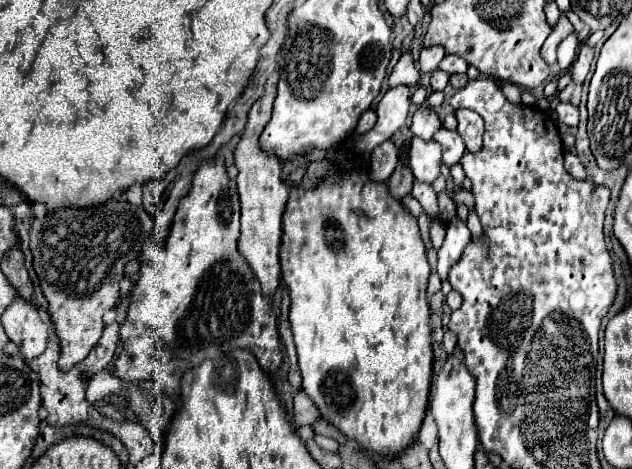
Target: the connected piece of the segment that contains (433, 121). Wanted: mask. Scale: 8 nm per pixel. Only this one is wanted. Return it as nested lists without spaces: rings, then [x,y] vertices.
[[[421,105],[413,115],[413,125],[411,125],[413,135],[421,137],[423,141],[431,141],[439,129],[441,129],[441,121],[437,113],[431,107]]]

